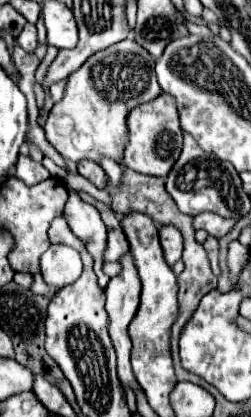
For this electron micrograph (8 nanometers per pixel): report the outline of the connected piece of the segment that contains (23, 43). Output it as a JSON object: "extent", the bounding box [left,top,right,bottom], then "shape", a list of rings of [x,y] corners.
{"extent":[18,23,38,53],"shape":[[[26,23],[26,25],[24,25],[22,33],[18,35],[18,43],[20,43],[20,47],[24,47],[24,51],[28,51],[28,53],[32,53],[32,51],[36,49],[36,45],[38,45],[38,41],[36,41],[36,27],[34,27],[32,23]]]}

